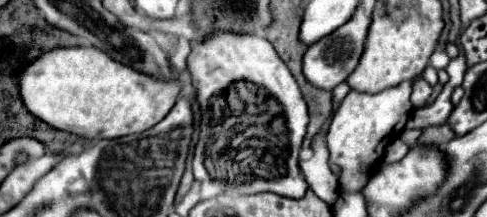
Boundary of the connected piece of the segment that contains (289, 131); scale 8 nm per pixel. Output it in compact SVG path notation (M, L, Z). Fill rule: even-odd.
M213 33L205 43L195 43L195 47L193 47L193 51L191 51L189 59L187 59L187 69L189 69L189 73L191 73L191 79L193 79L193 85L195 85L195 91L197 91L197 99L199 99L199 103L201 103L201 111L203 111L203 119L201 119L201 137L199 137L199 143L197 143L197 149L195 149L195 159L193 159L193 175L195 175L195 179L197 179L197 181L205 181L205 179L227 181L227 183L231 183L231 185L241 187L243 193L263 193L263 191L269 191L269 193L277 193L277 195L281 195L281 197L301 199L301 197L307 193L309 183L305 181L305 177L303 177L303 173L301 173L301 169L299 169L297 157L299 157L301 141L303 141L303 137L305 137L305 129L307 129L307 123L309 123L309 115L307 115L307 105L305 105L305 99L303 99L301 91L299 91L297 81L293 79L293 75L291 75L291 71L287 69L287 65L279 59L279 55L277 55L277 51L273 49L273 45L271 45L267 39L259 37L259 35ZM225 89L229 89L229 91L227 91L225 103L223 103L223 107L221 107L221 105L219 105L217 101L213 101L213 99L217 97L217 93L225 93ZM251 103L255 103L255 107L259 109L259 111L257 111L257 113L261 113L259 117L253 115L255 109L249 111L249 105L251 105ZM221 109L229 109L229 111L237 111L237 113L247 113L247 111L249 111L251 115L233 115L233 113L221 111Z

